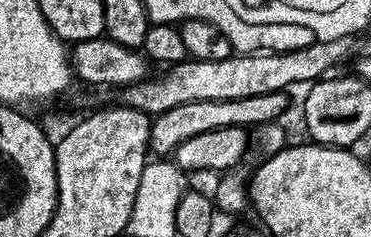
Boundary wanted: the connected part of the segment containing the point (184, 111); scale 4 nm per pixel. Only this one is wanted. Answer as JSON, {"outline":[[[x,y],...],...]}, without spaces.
{"outline":[[[270,91],[266,95],[250,95],[250,99],[206,99],[170,107],[170,111],[152,118],[152,130],[148,140],[151,152],[157,158],[164,159],[175,154],[176,149],[186,143],[186,139],[194,139],[194,135],[202,135],[205,131],[218,131],[222,127],[259,127],[275,122],[287,111],[288,96],[284,91]]]}

